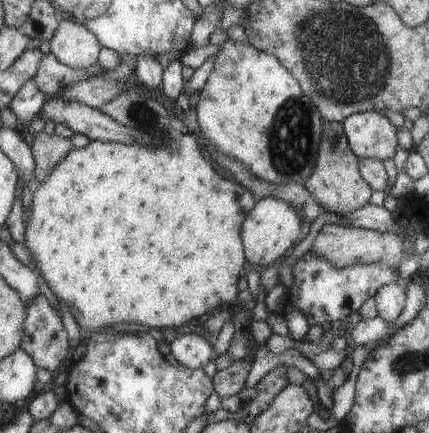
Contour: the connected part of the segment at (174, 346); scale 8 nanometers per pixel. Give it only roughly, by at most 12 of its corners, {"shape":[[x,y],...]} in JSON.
{"shape":[[183,333],[169,344],[182,367],[202,369],[211,346],[196,333]]}

